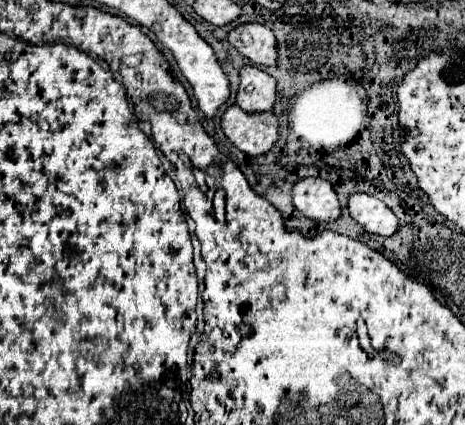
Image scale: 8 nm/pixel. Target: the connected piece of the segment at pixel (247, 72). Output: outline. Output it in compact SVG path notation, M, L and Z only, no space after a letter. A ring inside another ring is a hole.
M244 65L240 69L240 87L236 93L236 103L244 111L272 111L276 101L276 81L272 75L260 71L258 67Z

